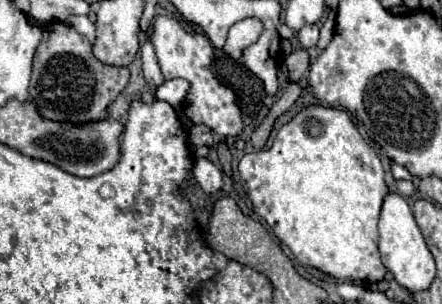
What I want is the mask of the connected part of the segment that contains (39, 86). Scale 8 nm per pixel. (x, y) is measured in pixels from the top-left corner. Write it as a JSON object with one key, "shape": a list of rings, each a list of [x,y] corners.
{"shape":[[[52,23],[44,29],[42,41],[36,49],[32,63],[30,99],[36,101],[46,119],[56,121],[98,121],[108,115],[108,105],[114,101],[128,83],[126,67],[112,67],[100,63],[92,55],[90,41],[76,33],[66,23]]]}

